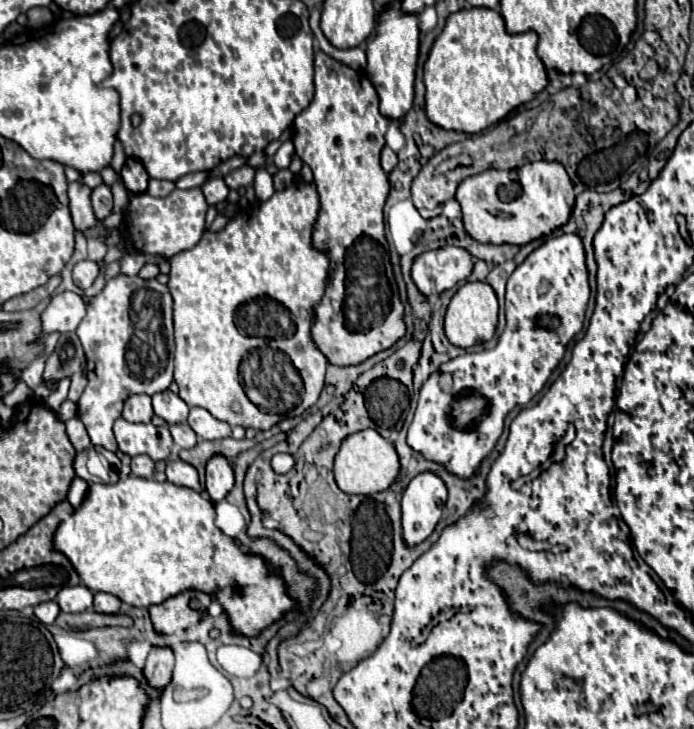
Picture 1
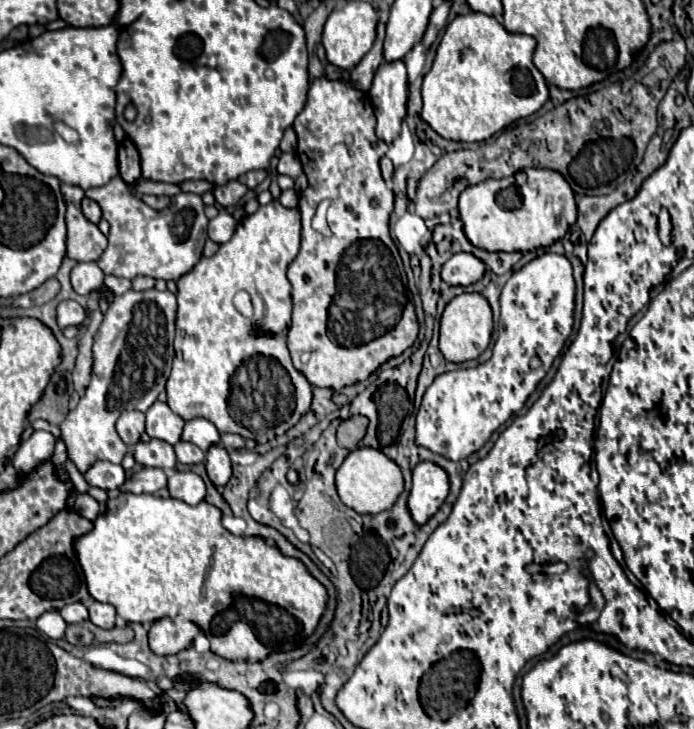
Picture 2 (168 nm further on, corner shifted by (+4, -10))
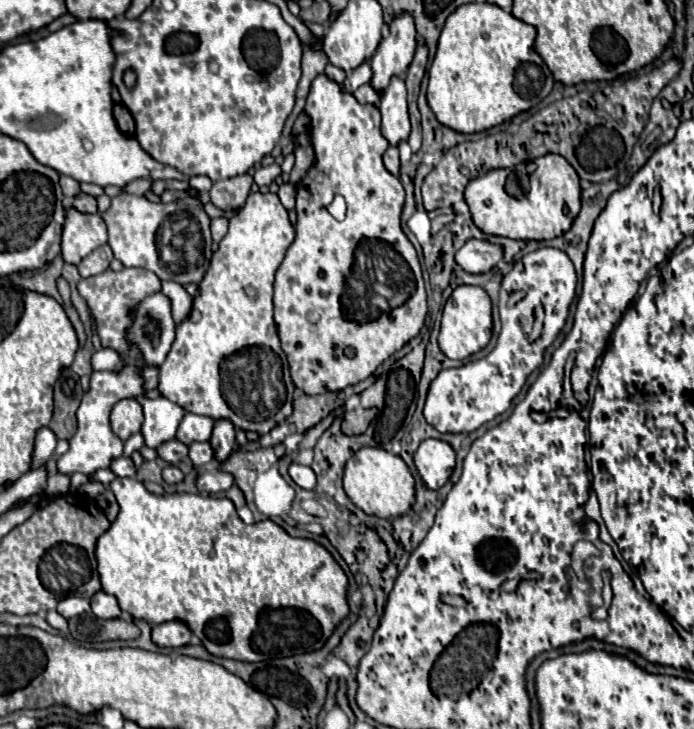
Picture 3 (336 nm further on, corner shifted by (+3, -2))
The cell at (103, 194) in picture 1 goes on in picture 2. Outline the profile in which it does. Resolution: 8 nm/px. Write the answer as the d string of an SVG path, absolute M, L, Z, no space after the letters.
M83 198L81 200L81 210L83 210L87 220L91 220L93 224L99 224L99 220L101 220L101 208L99 208L99 204L95 204L95 200Z

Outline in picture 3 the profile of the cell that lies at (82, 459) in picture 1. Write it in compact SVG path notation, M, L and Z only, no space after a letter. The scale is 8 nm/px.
M116 458L110 466L110 470L116 474L116 476L136 476L136 466L132 462L132 458Z

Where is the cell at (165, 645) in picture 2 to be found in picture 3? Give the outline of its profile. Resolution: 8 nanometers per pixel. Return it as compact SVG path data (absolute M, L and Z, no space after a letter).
M172 620L172 622L164 622L152 628L152 642L162 646L162 648L178 648L178 646L186 646L190 644L192 632L188 630L188 626L184 622Z

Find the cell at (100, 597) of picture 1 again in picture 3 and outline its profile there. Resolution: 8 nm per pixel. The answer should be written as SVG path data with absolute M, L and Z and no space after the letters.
M96 592L90 600L92 604L92 612L100 618L118 618L120 616L120 606L118 606L118 600L106 592Z

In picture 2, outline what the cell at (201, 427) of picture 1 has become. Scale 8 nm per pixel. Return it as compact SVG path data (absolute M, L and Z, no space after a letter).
M195 418L195 420L185 422L181 438L199 446L203 452L207 452L211 446L219 444L219 440L221 440L219 430L213 426L213 422L205 420L205 418Z

